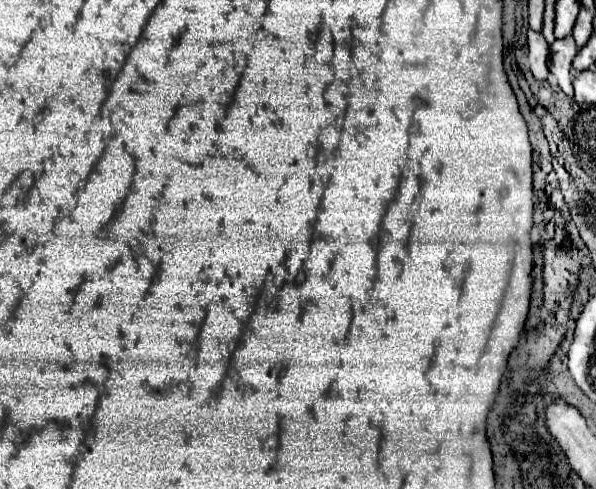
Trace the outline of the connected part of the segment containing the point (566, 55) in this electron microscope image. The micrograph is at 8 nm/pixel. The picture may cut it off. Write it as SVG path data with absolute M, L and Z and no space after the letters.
M563 37L563 39L557 39L553 45L551 45L551 57L549 57L549 71L553 73L553 77L557 79L559 87L569 95L573 97L573 77L571 77L571 63L573 63L573 57L577 55L577 45L573 41L573 37Z

